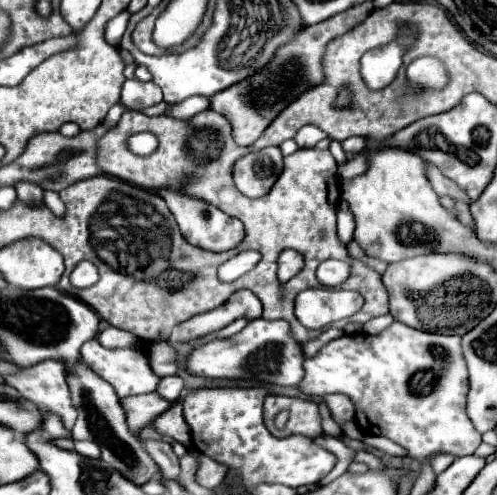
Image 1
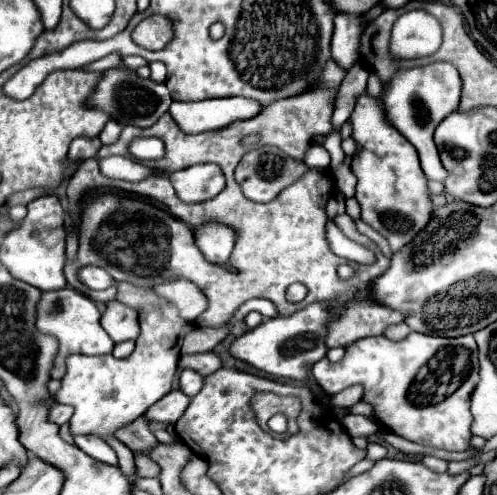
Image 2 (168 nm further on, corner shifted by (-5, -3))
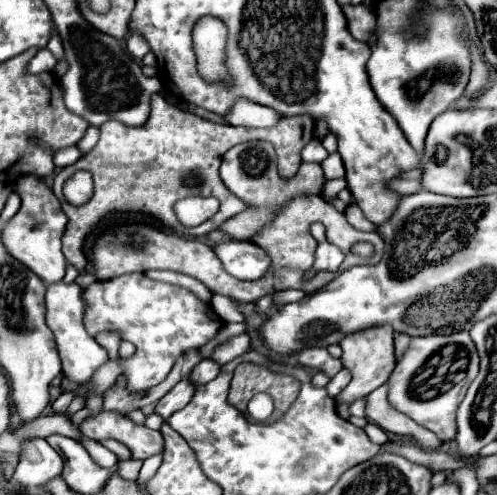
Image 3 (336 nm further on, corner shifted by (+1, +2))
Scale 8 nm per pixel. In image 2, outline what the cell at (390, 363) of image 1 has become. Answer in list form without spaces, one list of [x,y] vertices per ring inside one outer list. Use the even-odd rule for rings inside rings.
[[[411,332],[407,338],[393,342],[385,336],[361,338],[345,348],[345,356],[339,362],[329,362],[327,358],[319,360],[313,366],[313,378],[327,396],[335,396],[339,390],[361,384],[365,388],[363,402],[373,406],[373,416],[385,430],[407,438],[415,444],[429,448],[443,448],[449,452],[467,452],[471,450],[471,394],[479,382],[479,362],[477,362],[477,344],[471,334],[459,338],[441,338]]]

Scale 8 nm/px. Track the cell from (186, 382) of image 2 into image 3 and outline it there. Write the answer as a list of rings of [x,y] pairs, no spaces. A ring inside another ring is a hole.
[[[203,359],[195,369],[193,369],[193,373],[191,373],[191,381],[195,383],[195,385],[205,385],[205,383],[209,383],[211,379],[215,379],[217,375],[219,375],[219,371],[221,371],[221,365],[217,363],[217,361],[213,361],[213,359]]]

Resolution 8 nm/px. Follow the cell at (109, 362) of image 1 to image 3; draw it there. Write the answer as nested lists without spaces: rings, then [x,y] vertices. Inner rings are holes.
[[[143,273],[121,275],[109,281],[95,281],[83,291],[85,301],[84,326],[92,337],[100,332],[116,331],[122,340],[132,342],[137,351],[133,357],[123,361],[107,361],[91,377],[91,389],[105,393],[113,383],[115,375],[125,373],[129,389],[149,389],[161,383],[177,357],[189,349],[201,349],[211,341],[217,331],[223,327],[221,317],[211,309],[209,303],[203,303],[189,289],[159,283],[147,279]]]

